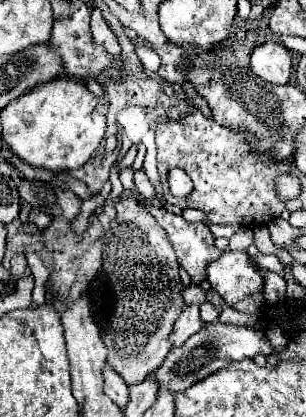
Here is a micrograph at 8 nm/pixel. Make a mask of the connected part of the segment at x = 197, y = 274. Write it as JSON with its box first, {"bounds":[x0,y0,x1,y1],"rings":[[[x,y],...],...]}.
{"bounds":[148,208,222,284],"rings":[[[148,208],[156,222],[168,232],[174,244],[180,266],[190,274],[194,284],[206,280],[206,266],[222,254],[214,246],[214,236],[204,222],[186,222],[180,214],[166,212],[164,208]]]}

